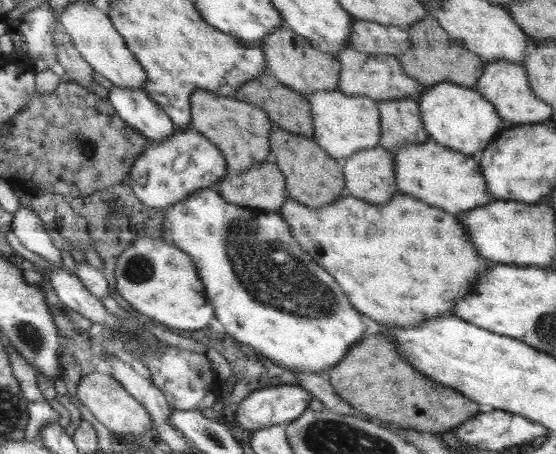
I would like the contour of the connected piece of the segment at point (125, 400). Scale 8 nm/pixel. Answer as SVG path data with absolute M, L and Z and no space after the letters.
M94 371L77 383L76 390L78 399L89 408L95 418L105 428L109 429L113 435L119 437L128 433L134 436L142 435L154 426L147 409L139 401L135 400L131 394L128 394L112 376Z

